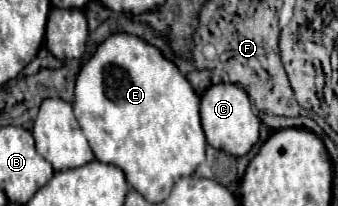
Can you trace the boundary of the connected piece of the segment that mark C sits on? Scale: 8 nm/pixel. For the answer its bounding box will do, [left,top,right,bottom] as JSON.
[200,83,260,157]

